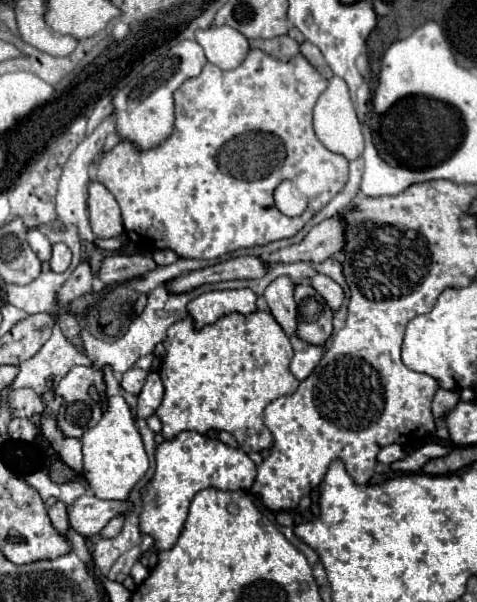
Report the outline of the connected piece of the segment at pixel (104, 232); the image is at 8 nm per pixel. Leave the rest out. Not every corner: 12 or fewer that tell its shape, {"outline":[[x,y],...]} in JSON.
{"outline":[[101,182],[89,184],[91,228],[97,238],[123,232],[121,210]]}

